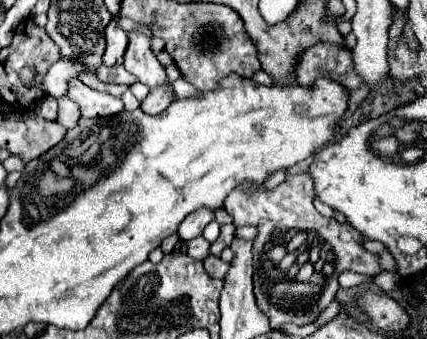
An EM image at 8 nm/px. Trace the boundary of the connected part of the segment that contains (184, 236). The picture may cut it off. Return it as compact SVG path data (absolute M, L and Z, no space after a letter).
M199 208L195 212L191 212L181 224L179 224L179 236L181 240L191 240L195 236L201 236L203 228L207 226L207 222L211 222L215 216L213 216L213 210L211 208Z

